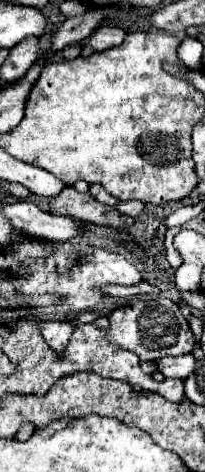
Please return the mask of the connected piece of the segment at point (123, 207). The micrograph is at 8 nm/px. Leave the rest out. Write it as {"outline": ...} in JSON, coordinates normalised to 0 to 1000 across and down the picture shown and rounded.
{"outline":[[[590,426],[561,443],[571,443],[580,451],[600,451],[600,456],[668,460],[668,456],[707,443],[707,430],[688,430],[688,426]]]}

